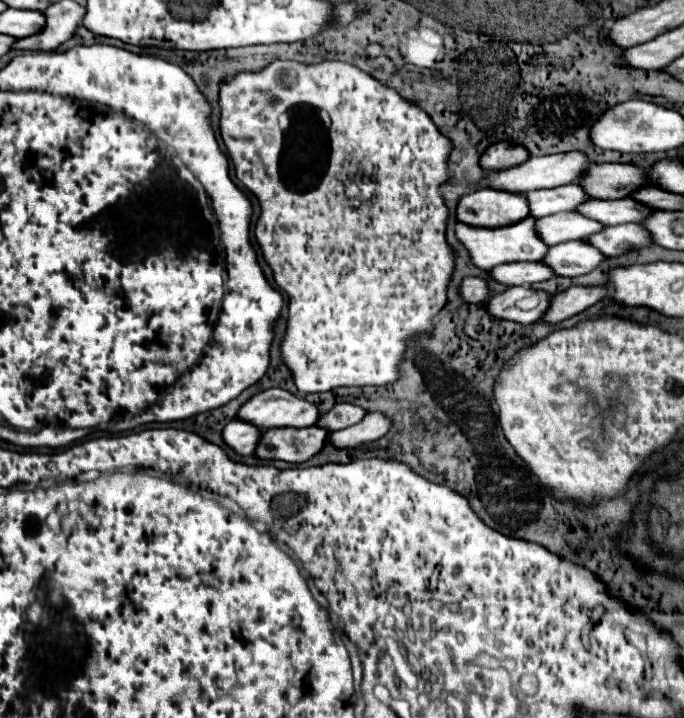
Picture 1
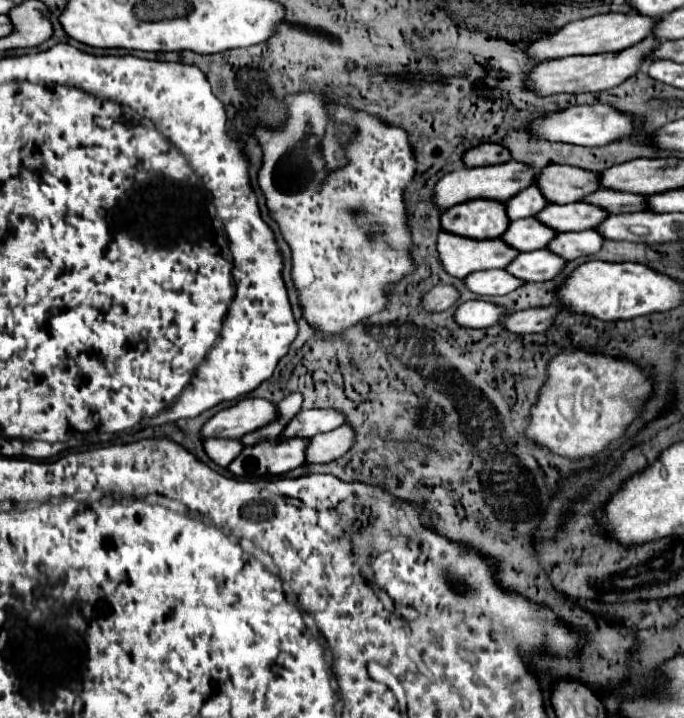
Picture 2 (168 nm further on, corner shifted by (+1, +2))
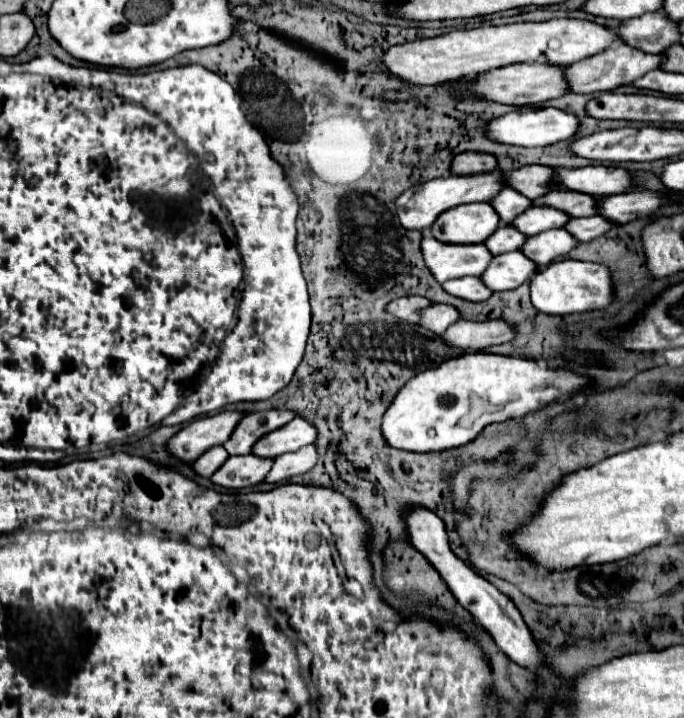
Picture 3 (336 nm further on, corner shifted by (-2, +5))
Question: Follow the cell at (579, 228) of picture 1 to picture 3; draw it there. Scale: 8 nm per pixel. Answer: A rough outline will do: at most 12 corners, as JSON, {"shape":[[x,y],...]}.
{"shape":[[501,225],[485,239],[491,255],[517,251],[525,243],[515,227]]}

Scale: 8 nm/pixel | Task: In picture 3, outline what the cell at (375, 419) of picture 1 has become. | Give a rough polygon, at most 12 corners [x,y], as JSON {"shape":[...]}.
{"shape":[[315,445],[279,455],[267,483],[303,475],[317,463]]}

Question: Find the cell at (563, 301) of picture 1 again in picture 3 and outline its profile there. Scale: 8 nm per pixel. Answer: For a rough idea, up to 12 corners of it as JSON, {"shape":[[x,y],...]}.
{"shape":[[455,321],[439,339],[461,351],[507,343],[515,331],[499,321]]}

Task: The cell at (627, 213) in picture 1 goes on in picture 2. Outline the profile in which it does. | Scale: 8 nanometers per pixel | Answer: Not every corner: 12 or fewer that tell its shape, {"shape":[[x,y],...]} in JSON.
{"shape":[[588,202],[536,214],[558,232],[596,228],[610,214]]}

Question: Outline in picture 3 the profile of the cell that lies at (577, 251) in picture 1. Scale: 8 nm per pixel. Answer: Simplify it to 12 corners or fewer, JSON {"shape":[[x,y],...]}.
{"shape":[[521,251],[493,257],[479,279],[493,293],[523,285],[537,265]]}

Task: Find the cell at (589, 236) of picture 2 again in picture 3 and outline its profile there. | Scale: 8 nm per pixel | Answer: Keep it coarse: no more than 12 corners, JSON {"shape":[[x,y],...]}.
{"shape":[[565,229],[527,237],[519,249],[539,267],[579,241]]}

